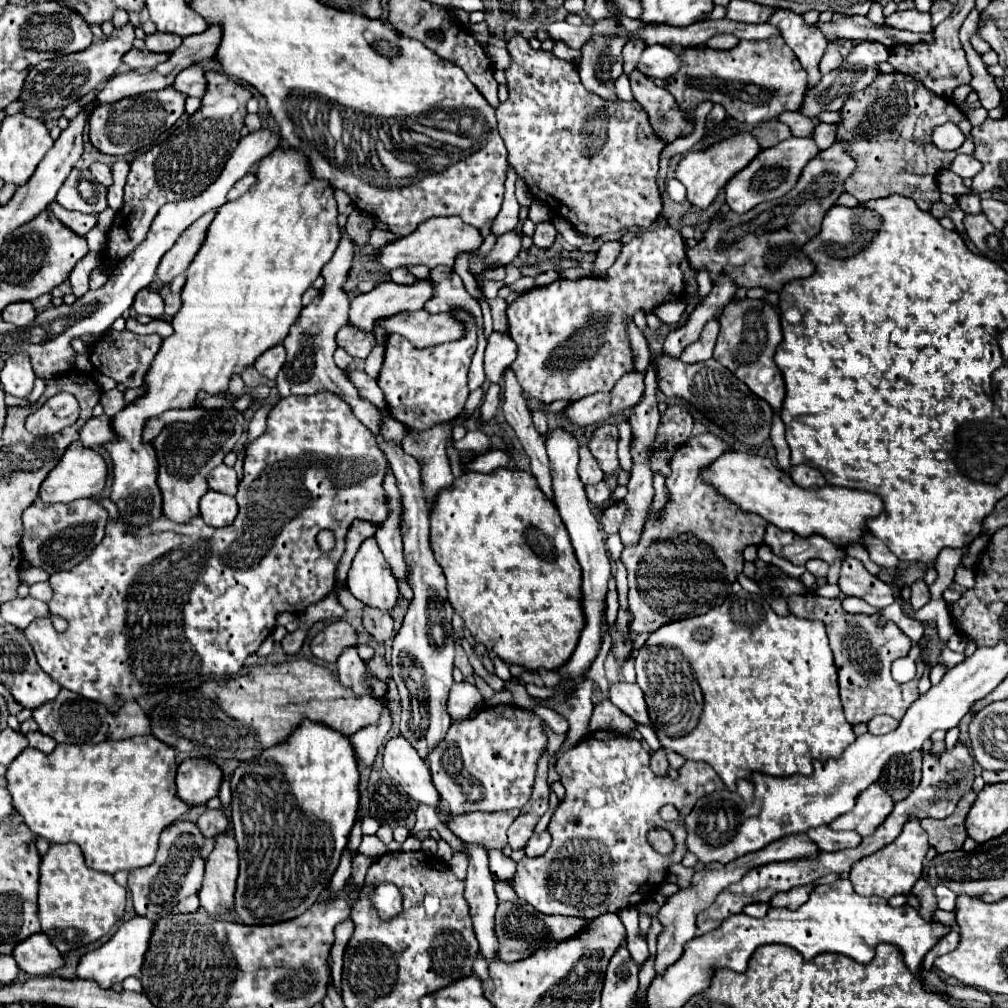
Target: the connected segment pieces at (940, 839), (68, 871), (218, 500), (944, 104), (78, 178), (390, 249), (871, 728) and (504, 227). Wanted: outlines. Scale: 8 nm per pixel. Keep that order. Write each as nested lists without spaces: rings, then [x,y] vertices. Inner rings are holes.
[[[966,792],[956,810],[944,818],[944,820],[934,820],[934,818],[924,818],[922,820],[922,828],[928,832],[930,838],[930,846],[934,846],[938,850],[938,854],[950,852],[950,850],[960,850],[964,840],[966,840],[966,828],[964,828],[964,818],[974,802],[976,794],[974,792]]]
[[[52,844],[40,866],[40,892],[38,912],[42,932],[54,946],[68,954],[104,936],[124,914],[126,890],[114,882],[110,874],[94,872],[84,864],[82,852],[76,844]]]
[[[210,490],[200,500],[200,516],[208,526],[214,528],[230,526],[236,514],[238,514],[238,506],[232,496],[222,496],[220,492]]]
[[[880,72],[866,90],[854,92],[846,100],[842,122],[838,122],[838,138],[848,140],[850,156],[856,160],[856,170],[846,180],[846,192],[854,194],[858,202],[902,194],[912,198],[918,208],[930,210],[930,206],[940,200],[936,176],[944,168],[950,168],[954,156],[974,152],[970,130],[970,122],[952,100],[934,96],[906,74]],[[946,122],[956,124],[966,136],[964,144],[952,152],[940,150],[932,142],[934,128]]]
[[[74,168],[62,188],[58,190],[56,202],[66,210],[78,210],[82,214],[98,214],[106,204],[106,186],[98,184],[90,170]]]
[[[452,216],[452,218],[434,218],[434,220],[424,220],[422,224],[418,224],[418,228],[412,234],[402,236],[394,242],[388,242],[380,250],[376,250],[372,260],[380,268],[386,268],[386,270],[394,270],[398,266],[406,268],[406,266],[412,266],[412,264],[424,264],[428,268],[434,268],[438,264],[452,266],[454,258],[460,252],[476,252],[480,248],[480,244],[482,244],[480,230],[470,228],[470,224],[464,224],[456,216]]]
[[[874,716],[870,722],[868,722],[868,732],[872,734],[886,734],[886,732],[892,732],[894,728],[898,728],[898,720],[892,718],[892,716]]]
[[[508,166],[508,174],[506,174],[506,194],[504,194],[504,202],[502,202],[502,210],[498,212],[498,216],[492,220],[492,234],[498,238],[502,234],[506,234],[510,228],[518,226],[518,210],[520,204],[514,196],[514,182],[516,182],[518,174],[514,172],[512,166]]]

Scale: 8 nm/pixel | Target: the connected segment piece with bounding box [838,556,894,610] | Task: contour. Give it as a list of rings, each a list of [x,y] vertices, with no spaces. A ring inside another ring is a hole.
[[[850,556],[842,562],[838,586],[844,596],[862,598],[878,610],[886,608],[894,602],[892,588],[886,582],[882,582],[878,576],[870,574],[860,560],[850,558]]]

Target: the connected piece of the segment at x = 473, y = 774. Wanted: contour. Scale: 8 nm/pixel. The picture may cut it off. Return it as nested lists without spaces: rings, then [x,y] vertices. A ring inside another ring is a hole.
[[[498,704],[482,708],[472,720],[452,724],[438,748],[428,752],[432,784],[452,814],[462,812],[506,812],[520,810],[530,798],[534,784],[534,764],[538,752],[546,748],[542,720],[530,710]]]

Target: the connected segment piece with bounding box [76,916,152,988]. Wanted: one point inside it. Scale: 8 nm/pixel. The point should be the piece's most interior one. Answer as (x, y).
(122, 955)

